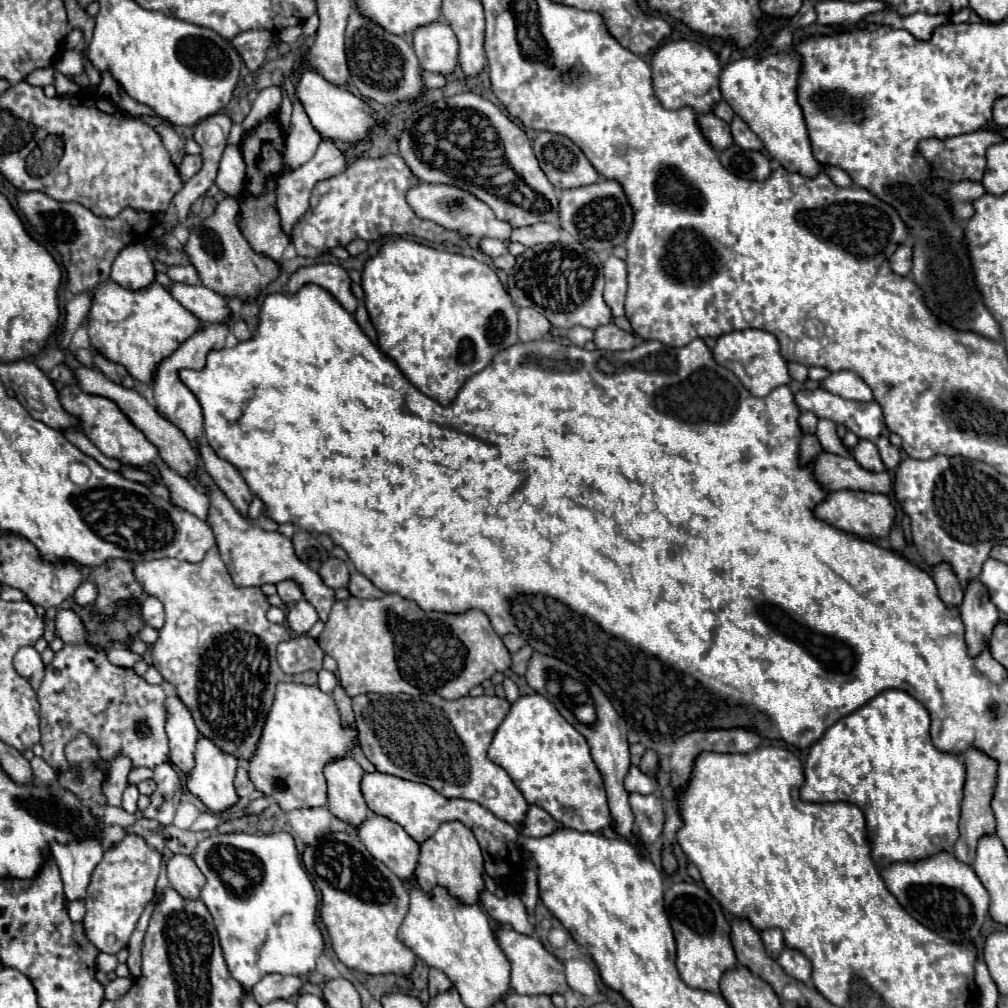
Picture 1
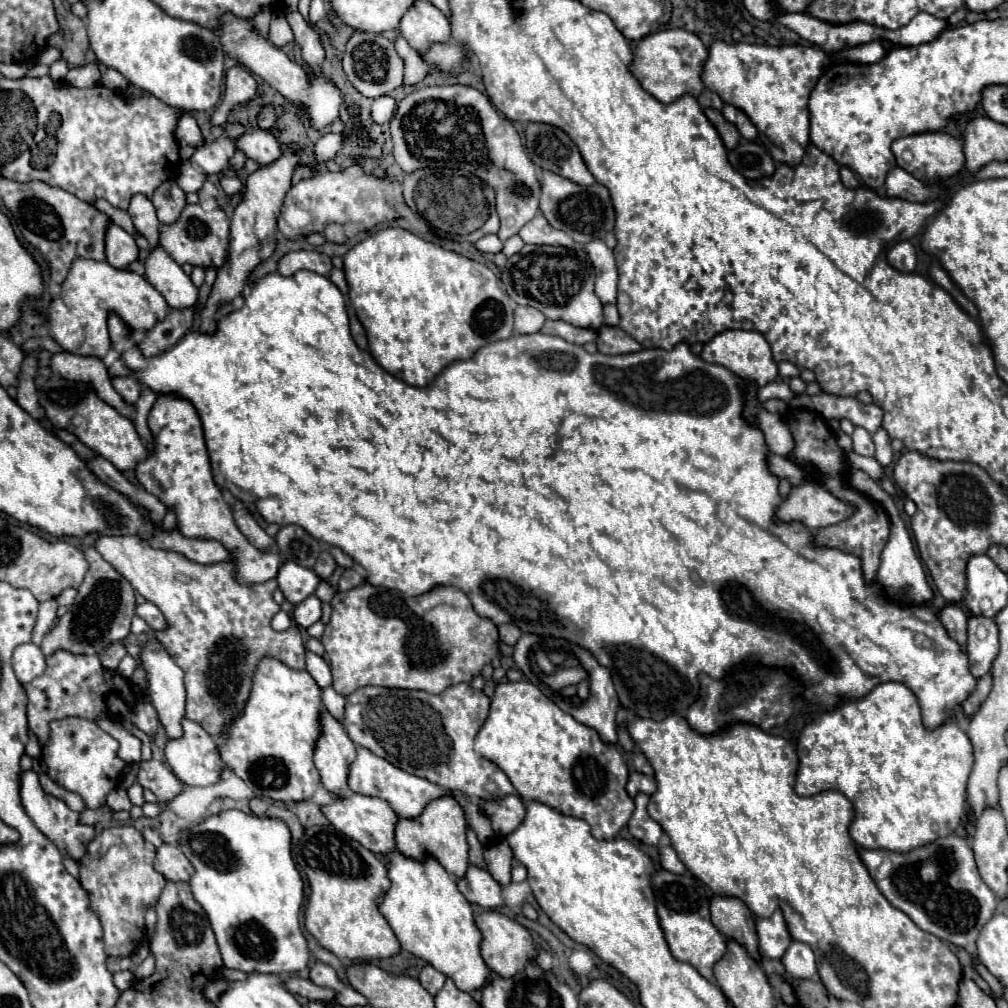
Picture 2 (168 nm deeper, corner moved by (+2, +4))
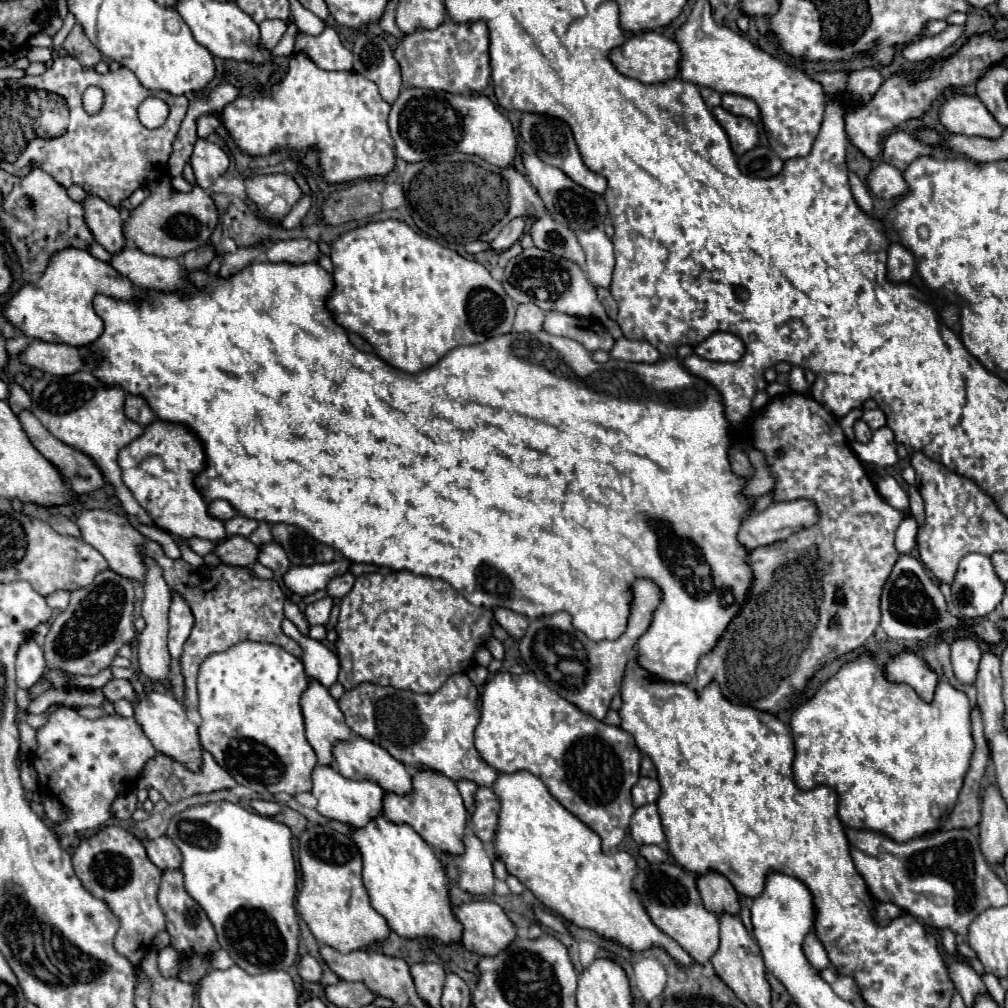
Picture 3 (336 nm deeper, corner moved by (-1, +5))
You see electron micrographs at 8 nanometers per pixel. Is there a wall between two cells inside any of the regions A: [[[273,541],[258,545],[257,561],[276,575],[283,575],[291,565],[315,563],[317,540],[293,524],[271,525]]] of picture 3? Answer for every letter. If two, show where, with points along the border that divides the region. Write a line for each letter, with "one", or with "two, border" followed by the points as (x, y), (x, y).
A: two, border (273, 541), (282, 548), (291, 564)

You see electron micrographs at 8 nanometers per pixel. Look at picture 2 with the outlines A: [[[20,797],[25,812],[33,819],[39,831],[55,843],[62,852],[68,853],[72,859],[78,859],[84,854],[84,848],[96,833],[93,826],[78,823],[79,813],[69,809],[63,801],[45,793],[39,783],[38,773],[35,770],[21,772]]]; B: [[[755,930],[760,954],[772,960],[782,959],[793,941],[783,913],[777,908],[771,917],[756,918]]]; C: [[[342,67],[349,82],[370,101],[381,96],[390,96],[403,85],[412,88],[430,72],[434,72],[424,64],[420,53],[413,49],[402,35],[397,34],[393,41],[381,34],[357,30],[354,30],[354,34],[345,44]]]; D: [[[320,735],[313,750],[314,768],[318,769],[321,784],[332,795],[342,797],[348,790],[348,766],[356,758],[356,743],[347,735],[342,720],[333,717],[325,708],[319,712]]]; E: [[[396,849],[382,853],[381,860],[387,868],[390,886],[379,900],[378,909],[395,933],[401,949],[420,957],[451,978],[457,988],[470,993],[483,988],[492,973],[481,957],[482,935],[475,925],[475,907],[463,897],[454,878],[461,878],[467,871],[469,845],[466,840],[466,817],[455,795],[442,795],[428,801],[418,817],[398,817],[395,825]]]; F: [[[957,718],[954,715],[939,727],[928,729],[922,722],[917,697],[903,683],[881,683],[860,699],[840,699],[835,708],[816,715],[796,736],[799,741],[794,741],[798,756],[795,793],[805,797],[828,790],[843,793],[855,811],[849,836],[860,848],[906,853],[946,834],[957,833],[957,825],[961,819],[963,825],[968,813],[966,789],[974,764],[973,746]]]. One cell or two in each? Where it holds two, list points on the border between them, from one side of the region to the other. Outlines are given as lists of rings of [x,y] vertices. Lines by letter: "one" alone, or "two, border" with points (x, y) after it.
A: one
B: one
C: two, border (394, 41), (394, 48), (403, 61), (404, 84)
D: one
E: two, border (396, 849), (407, 856), (415, 858), (419, 858), (425, 852), (428, 852), (454, 877)
F: one

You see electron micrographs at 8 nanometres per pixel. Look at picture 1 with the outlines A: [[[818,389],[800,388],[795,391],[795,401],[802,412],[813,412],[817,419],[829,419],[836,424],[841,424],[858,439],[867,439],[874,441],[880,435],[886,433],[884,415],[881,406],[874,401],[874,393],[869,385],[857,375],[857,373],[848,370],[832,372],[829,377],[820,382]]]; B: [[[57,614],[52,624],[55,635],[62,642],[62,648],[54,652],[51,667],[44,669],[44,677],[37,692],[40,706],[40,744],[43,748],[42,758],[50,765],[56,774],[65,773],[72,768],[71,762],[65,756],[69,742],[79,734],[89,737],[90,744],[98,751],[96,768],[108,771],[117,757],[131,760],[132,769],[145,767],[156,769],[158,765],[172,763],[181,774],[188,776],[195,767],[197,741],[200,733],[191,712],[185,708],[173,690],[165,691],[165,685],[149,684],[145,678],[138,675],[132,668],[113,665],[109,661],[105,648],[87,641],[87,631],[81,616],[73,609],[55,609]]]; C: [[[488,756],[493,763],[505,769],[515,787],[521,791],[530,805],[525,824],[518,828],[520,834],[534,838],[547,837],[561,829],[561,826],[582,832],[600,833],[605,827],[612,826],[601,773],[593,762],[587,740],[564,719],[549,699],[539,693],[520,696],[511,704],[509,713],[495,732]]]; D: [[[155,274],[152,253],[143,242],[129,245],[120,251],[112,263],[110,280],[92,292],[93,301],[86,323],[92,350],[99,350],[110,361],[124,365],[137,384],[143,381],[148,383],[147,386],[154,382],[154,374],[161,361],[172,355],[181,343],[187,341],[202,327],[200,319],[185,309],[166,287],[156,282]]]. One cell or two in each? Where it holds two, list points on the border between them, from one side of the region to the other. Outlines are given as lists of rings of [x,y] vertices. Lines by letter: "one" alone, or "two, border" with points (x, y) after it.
A: two, border (821, 388), (825, 388), (845, 398), (873, 401)
B: two, border (169, 691), (165, 700), (168, 718), (164, 727), (168, 739), (169, 762)
C: two, border (530, 805), (536, 804), (540, 806), (562, 825)
D: two, border (110, 280), (114, 280), (131, 290), (143, 290), (155, 282)

